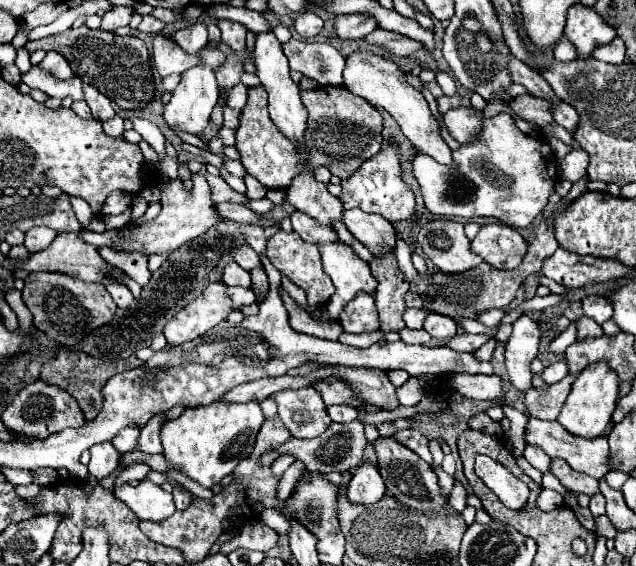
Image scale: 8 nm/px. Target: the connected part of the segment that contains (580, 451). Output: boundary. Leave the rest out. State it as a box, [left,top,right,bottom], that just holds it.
[525,419,609,479]

